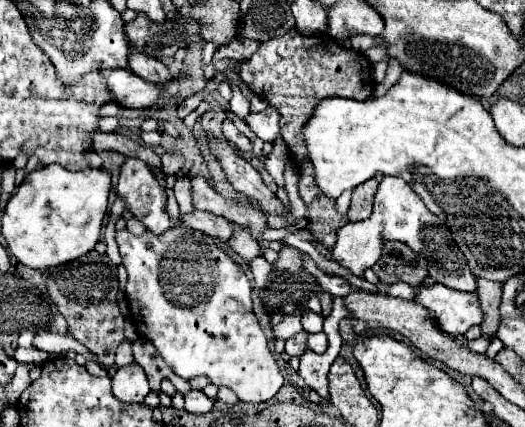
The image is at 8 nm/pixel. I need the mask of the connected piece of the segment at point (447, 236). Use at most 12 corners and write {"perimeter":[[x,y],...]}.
{"perimeter":[[397,176],[367,220],[337,232],[331,260],[353,276],[385,240],[429,256],[429,276],[475,292],[451,232]]}

